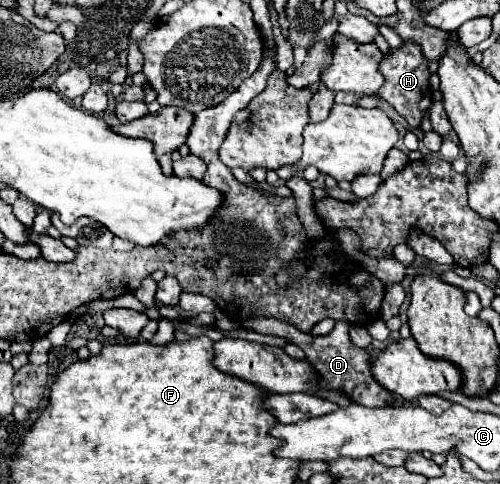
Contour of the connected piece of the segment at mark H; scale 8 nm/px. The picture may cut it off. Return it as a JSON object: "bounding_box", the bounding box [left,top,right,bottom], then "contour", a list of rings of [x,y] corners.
{"bounding_box":[377,41,431,129],"contour":[[[405,41],[399,49],[389,49],[379,63],[379,71],[383,73],[383,87],[377,91],[377,97],[385,99],[389,105],[397,109],[397,113],[409,123],[411,129],[417,129],[425,117],[425,111],[431,105],[431,87],[429,87],[429,61],[421,53],[421,45],[415,41]]]}

